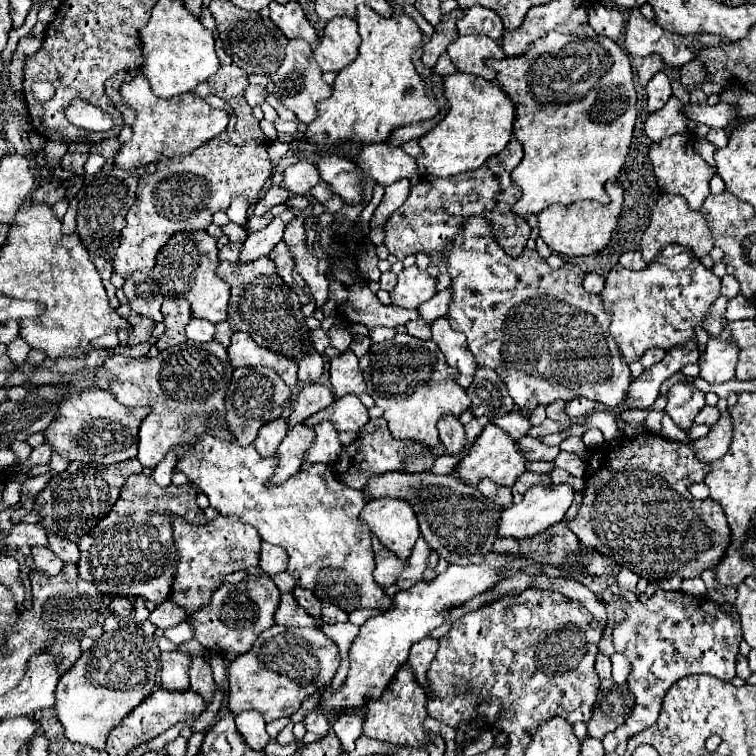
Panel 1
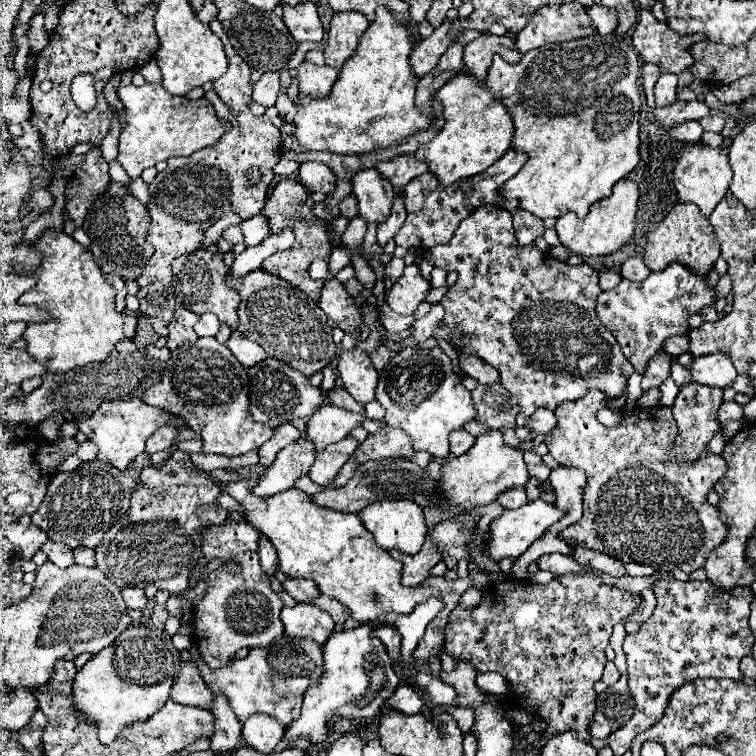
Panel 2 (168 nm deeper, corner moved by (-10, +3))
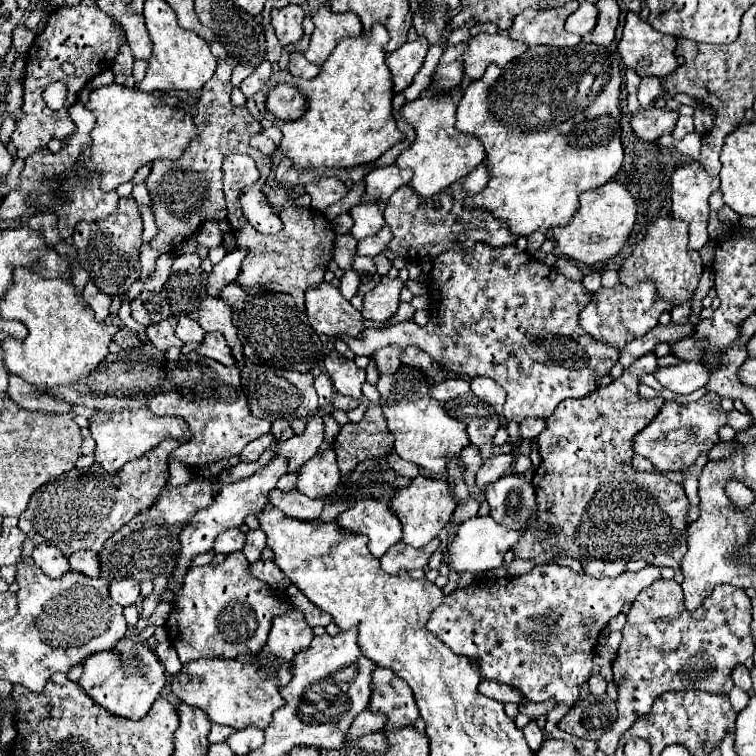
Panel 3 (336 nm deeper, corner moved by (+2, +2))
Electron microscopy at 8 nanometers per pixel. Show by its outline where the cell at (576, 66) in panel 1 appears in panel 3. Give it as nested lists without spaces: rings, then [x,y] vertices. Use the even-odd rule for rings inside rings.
[[[580,42],[578,46],[572,48],[554,48],[554,46],[530,46],[522,56],[518,56],[516,60],[512,60],[510,64],[506,64],[504,68],[490,64],[484,72],[482,78],[474,80],[466,90],[464,96],[458,104],[456,110],[456,128],[460,132],[468,132],[472,136],[476,136],[486,150],[486,166],[490,172],[490,180],[486,184],[486,188],[464,200],[464,206],[468,208],[482,208],[486,212],[492,212],[494,218],[502,220],[508,224],[510,234],[520,238],[520,236],[530,236],[536,230],[550,230],[554,226],[564,226],[566,222],[570,222],[570,218],[576,214],[578,210],[578,196],[586,190],[594,190],[602,184],[606,184],[618,170],[624,158],[622,152],[622,144],[620,144],[620,84],[622,84],[622,74],[620,74],[620,58],[616,54],[616,50],[612,48],[602,48],[596,44],[584,44]]]

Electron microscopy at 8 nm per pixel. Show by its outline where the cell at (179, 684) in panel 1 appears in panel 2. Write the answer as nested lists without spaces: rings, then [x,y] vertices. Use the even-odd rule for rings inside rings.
[[[182,661],[178,677],[172,685],[170,699],[182,705],[194,705],[210,709],[212,703],[212,691],[208,685],[204,685],[204,679],[200,677],[198,665],[194,661]]]

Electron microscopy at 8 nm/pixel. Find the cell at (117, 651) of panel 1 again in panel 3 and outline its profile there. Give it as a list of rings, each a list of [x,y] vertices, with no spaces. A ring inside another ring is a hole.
[[[124,638],[116,644],[114,650],[92,654],[84,662],[84,674],[78,684],[94,702],[104,706],[112,714],[138,720],[148,714],[152,702],[160,696],[166,684],[166,676],[164,676],[164,666],[160,664],[154,650],[146,642],[138,638]],[[128,702],[140,702],[140,704],[132,706]]]

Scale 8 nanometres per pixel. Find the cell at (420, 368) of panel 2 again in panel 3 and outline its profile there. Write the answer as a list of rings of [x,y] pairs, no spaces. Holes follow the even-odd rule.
[[[402,366],[396,374],[380,376],[376,388],[380,392],[380,406],[388,420],[388,430],[396,440],[396,454],[418,468],[432,472],[432,476],[444,476],[446,460],[460,458],[460,452],[470,446],[464,422],[450,418],[444,412],[442,402],[430,398],[430,384],[426,382],[424,372],[418,368]]]

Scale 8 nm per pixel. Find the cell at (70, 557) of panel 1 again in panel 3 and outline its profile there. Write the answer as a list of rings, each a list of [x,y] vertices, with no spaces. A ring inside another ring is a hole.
[[[90,550],[72,554],[68,558],[68,562],[70,562],[70,568],[74,572],[82,572],[86,576],[100,576],[100,560],[98,560],[98,554],[94,554]]]

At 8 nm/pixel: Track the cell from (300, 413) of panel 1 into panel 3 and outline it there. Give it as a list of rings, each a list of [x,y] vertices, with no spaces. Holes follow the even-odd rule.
[[[336,394],[332,404],[334,404],[334,408],[348,412],[348,410],[354,410],[354,408],[358,406],[358,400],[354,400],[354,398],[344,398],[344,394]]]

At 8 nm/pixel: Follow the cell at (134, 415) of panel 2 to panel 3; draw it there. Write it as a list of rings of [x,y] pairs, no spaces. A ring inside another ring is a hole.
[[[146,406],[140,410],[122,410],[122,412],[98,412],[92,420],[88,430],[92,432],[92,438],[96,440],[96,464],[102,466],[106,472],[116,474],[122,470],[122,466],[134,458],[142,458],[146,456],[152,448],[156,448],[162,440],[172,438],[172,440],[180,440],[180,442],[190,442],[192,440],[192,432],[188,428],[188,424],[178,418],[160,418],[156,414],[152,414]]]

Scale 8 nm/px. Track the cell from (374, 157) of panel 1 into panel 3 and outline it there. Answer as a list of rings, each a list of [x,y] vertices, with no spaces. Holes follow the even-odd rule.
[[[384,166],[368,172],[366,176],[366,198],[368,202],[386,202],[400,186],[408,184],[412,170],[400,170],[398,166]]]

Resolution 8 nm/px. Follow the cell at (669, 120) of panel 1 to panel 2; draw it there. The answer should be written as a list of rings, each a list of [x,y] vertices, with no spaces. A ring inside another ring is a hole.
[[[684,121],[680,125],[674,125],[670,131],[670,137],[676,141],[686,141],[686,143],[698,143],[704,129],[698,121]]]

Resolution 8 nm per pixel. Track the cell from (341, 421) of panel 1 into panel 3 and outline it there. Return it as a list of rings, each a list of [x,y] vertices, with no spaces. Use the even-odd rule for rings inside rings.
[[[314,414],[308,420],[306,432],[300,436],[292,436],[286,442],[278,442],[276,454],[288,460],[288,472],[300,470],[300,466],[310,460],[316,452],[318,446],[324,442],[324,428],[322,428],[322,416]]]

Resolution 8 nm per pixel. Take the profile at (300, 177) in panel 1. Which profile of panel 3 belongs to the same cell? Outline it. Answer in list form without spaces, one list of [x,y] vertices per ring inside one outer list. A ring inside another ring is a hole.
[[[322,176],[314,182],[310,182],[304,190],[312,196],[312,208],[316,208],[316,210],[324,210],[348,194],[342,180],[328,178],[328,176]]]

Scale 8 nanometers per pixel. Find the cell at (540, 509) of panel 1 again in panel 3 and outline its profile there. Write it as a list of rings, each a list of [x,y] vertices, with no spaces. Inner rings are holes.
[[[476,516],[468,522],[462,522],[456,538],[448,544],[446,556],[448,556],[448,568],[454,572],[472,572],[472,574],[480,574],[480,572],[488,572],[494,570],[502,564],[504,554],[522,538],[520,530],[506,530],[502,524],[494,522],[492,516]]]

